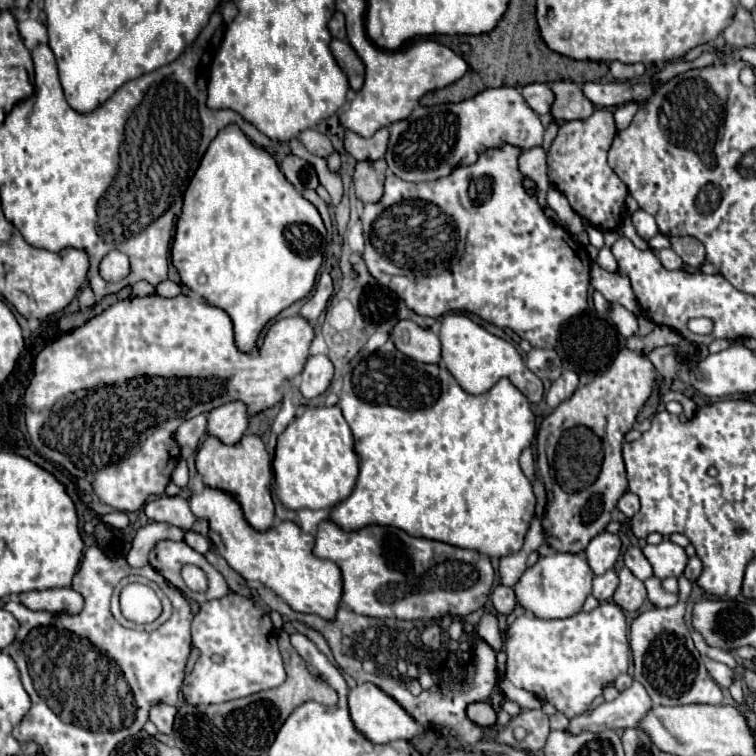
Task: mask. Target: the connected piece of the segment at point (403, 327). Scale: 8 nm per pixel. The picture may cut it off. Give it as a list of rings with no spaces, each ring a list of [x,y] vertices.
[[[400,321],[392,331],[396,349],[420,363],[440,363],[440,339],[430,329],[418,327],[414,321]]]

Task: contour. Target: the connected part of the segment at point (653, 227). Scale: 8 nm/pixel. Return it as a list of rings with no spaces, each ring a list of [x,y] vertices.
[[[638,209],[638,211],[634,211],[634,213],[630,215],[630,219],[632,219],[632,225],[634,225],[636,233],[638,233],[644,241],[652,239],[652,237],[658,233],[658,225],[656,225],[654,217],[648,215],[646,211]]]

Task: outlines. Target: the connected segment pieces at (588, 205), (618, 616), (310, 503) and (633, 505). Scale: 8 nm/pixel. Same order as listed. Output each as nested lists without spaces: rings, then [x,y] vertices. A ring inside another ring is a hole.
[[[596,109],[584,121],[566,121],[562,123],[556,139],[548,149],[548,181],[560,191],[574,213],[582,219],[590,221],[594,227],[602,231],[614,231],[622,223],[624,199],[628,195],[628,187],[618,179],[618,175],[608,167],[606,153],[616,135],[614,117],[610,109]]]
[[[604,601],[590,613],[576,613],[566,619],[538,619],[532,613],[524,613],[516,617],[516,621],[506,631],[506,677],[518,687],[534,693],[538,699],[552,703],[562,715],[568,719],[582,715],[588,705],[602,695],[604,687],[612,685],[618,675],[628,671],[628,657],[630,657],[630,645],[628,645],[628,625],[624,611],[612,603]]]
[[[340,407],[306,409],[302,417],[294,419],[278,437],[272,467],[276,497],[286,509],[332,509],[344,501],[356,485],[360,461],[354,453],[354,439]]]
[[[624,493],[622,497],[620,497],[620,501],[618,501],[618,509],[628,517],[628,519],[632,519],[636,513],[638,513],[638,509],[640,509],[640,499],[634,495],[634,493]]]

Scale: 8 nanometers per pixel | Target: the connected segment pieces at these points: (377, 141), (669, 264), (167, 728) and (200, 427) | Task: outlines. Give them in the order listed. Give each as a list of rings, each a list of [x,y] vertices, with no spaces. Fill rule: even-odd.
[[[388,129],[376,131],[372,137],[364,139],[352,131],[346,131],[344,135],[344,149],[356,159],[356,161],[378,161],[384,157],[388,147]]]
[[[660,249],[656,255],[666,269],[682,269],[684,267],[684,261],[672,249]]]
[[[154,705],[150,709],[150,721],[156,725],[160,733],[166,733],[166,735],[172,733],[174,715],[176,715],[176,707],[170,707],[170,705]]]
[[[196,415],[188,421],[184,421],[178,431],[176,431],[176,441],[178,441],[178,447],[180,447],[180,455],[182,459],[188,459],[200,445],[202,437],[206,435],[206,415]]]

